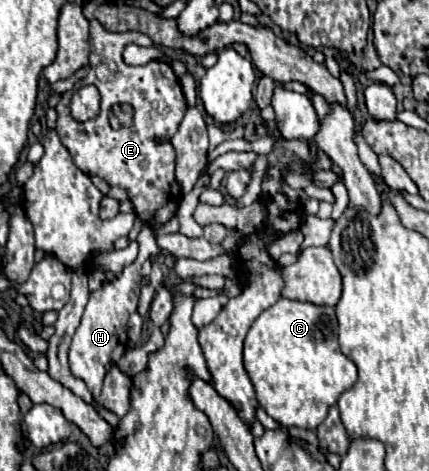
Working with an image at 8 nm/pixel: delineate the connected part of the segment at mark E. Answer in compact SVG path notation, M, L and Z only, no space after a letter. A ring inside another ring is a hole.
M96 19L90 21L90 37L94 37L94 51L100 49L102 59L114 59L118 65L118 73L112 81L98 81L94 69L84 77L82 85L96 85L100 91L100 115L92 119L92 123L80 123L70 125L70 97L74 95L74 89L66 91L60 102L56 105L58 121L56 121L56 133L62 141L62 145L70 151L74 165L84 171L86 175L98 175L108 185L120 185L128 191L136 215L146 221L148 225L160 225L160 221L168 221L178 209L178 203L182 199L180 185L174 179L174 149L170 145L172 135L176 133L186 101L180 87L180 79L172 71L170 65L164 61L148 61L142 67L130 67L122 61L122 49L128 43L150 47L152 39L144 33L110 33L106 31ZM118 103L128 103L134 109L134 117L130 125L122 125L114 129L108 121L110 109Z

